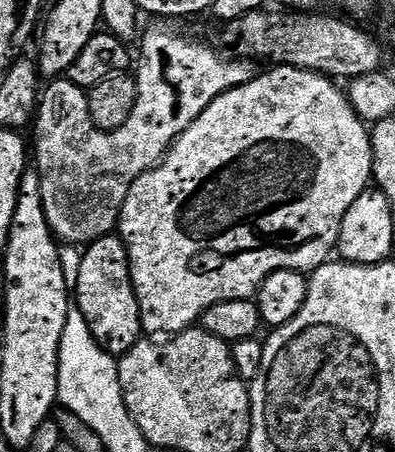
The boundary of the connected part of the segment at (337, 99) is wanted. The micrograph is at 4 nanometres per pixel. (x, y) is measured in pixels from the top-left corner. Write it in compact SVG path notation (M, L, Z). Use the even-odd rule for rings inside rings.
M282 64L271 69L275 70L267 70L264 74L263 71L256 73L254 78L232 85L224 94L217 95L191 121L191 126L171 143L161 161L150 170L144 171L127 187L127 195L119 210L117 233L127 246L127 259L131 265L131 287L135 290L139 315L148 335L180 334L182 330L194 327L202 319L203 311L208 306L238 298L250 299L267 279L267 275L275 270L315 271L332 257L339 241L339 222L353 204L353 200L357 200L359 193L368 189L372 181L369 126L351 107L350 97L344 91L342 94L328 75L318 74L316 70L303 70L300 66Z

